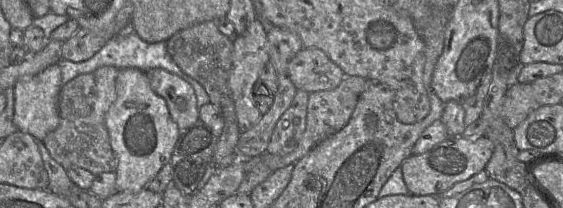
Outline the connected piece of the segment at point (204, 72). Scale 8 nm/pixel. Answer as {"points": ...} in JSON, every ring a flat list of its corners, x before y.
{"points":[[206,21,175,33,166,41,166,47,175,64,205,89,210,103,221,111,224,127,219,135,214,153,214,163,219,167,219,163,224,157,237,153,237,144,241,133,237,122,235,103,228,83,232,67,233,39,222,34,215,21]]}

